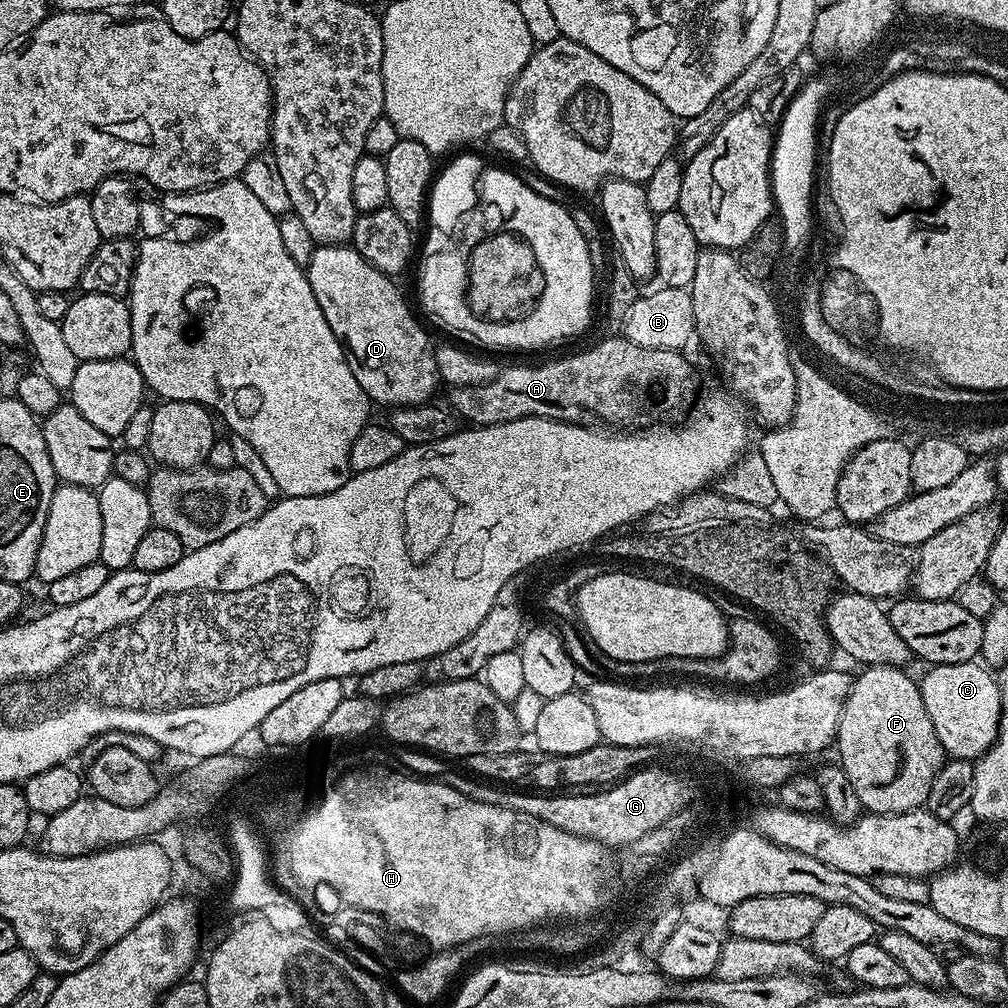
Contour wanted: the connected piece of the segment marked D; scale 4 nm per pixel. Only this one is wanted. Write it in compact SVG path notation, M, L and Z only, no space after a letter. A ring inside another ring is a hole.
M348 244L319 245L306 271L310 290L314 290L314 298L318 298L318 306L322 306L322 314L326 314L330 330L334 330L338 342L344 347L350 370L354 370L354 378L358 378L358 386L362 386L369 401L373 405L388 404L389 409L429 403L435 397L432 395L438 385L434 344L428 341L427 330L416 321L403 294L396 289L397 281L374 270L374 266L370 266L370 262L366 262L366 258L362 258L362 254Z

